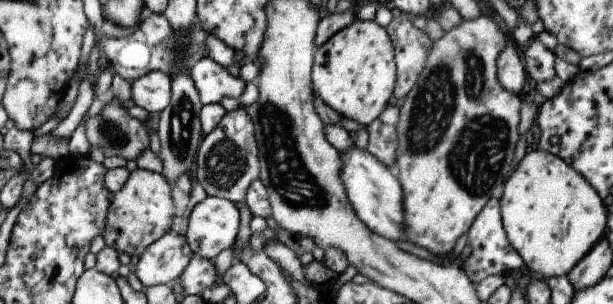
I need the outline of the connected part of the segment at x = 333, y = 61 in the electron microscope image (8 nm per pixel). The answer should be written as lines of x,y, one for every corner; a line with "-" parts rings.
355,19
314,51
314,95
342,117
368,126
389,105
395,84
394,45
386,28
379,26
375,20

